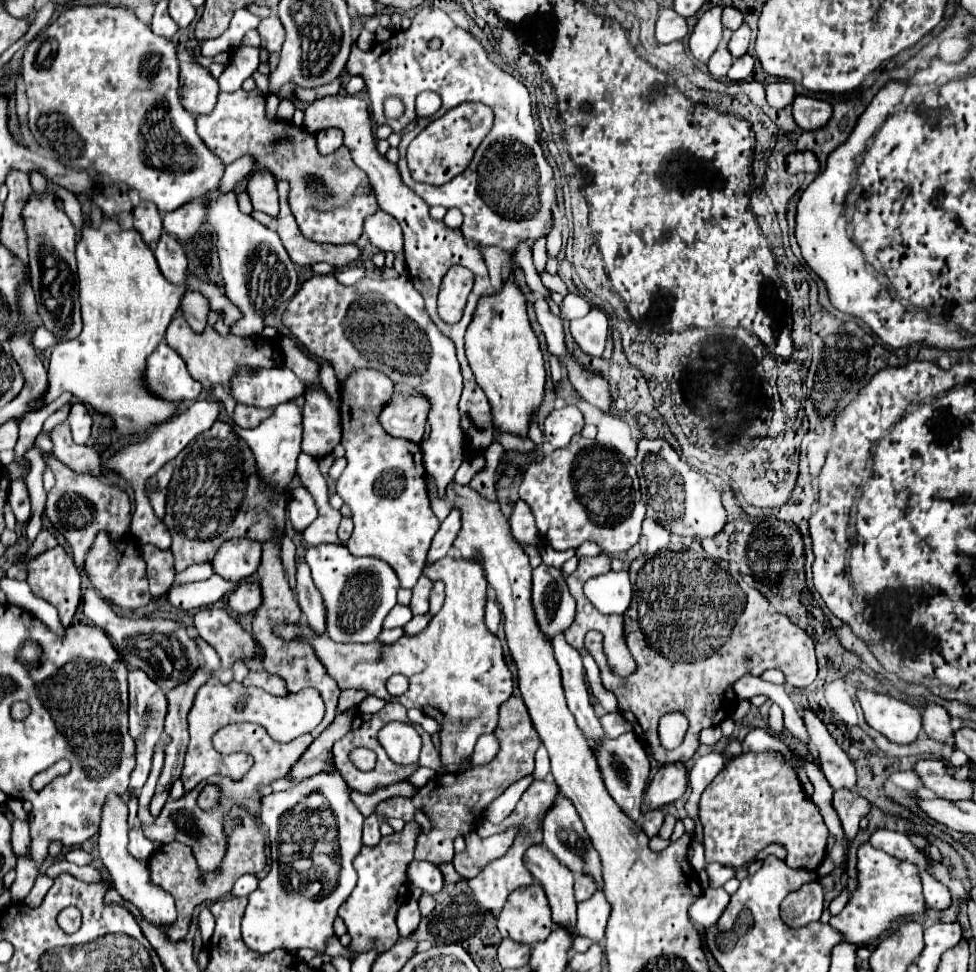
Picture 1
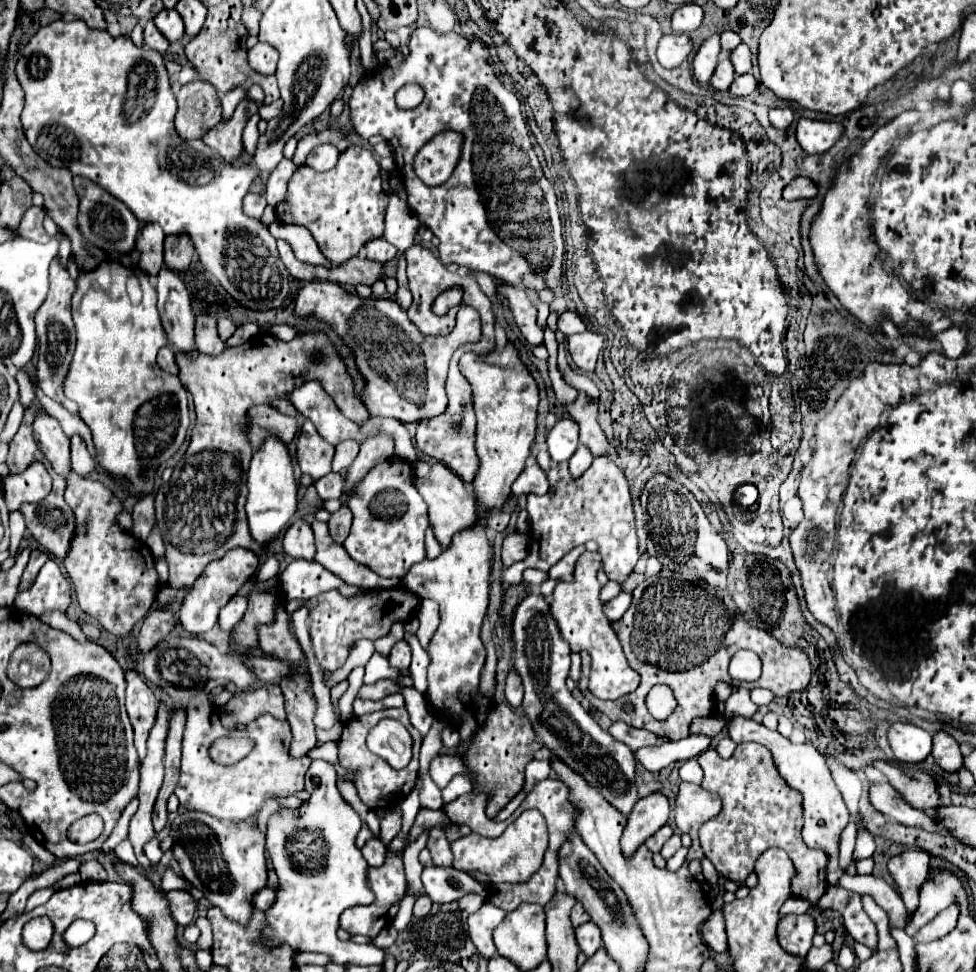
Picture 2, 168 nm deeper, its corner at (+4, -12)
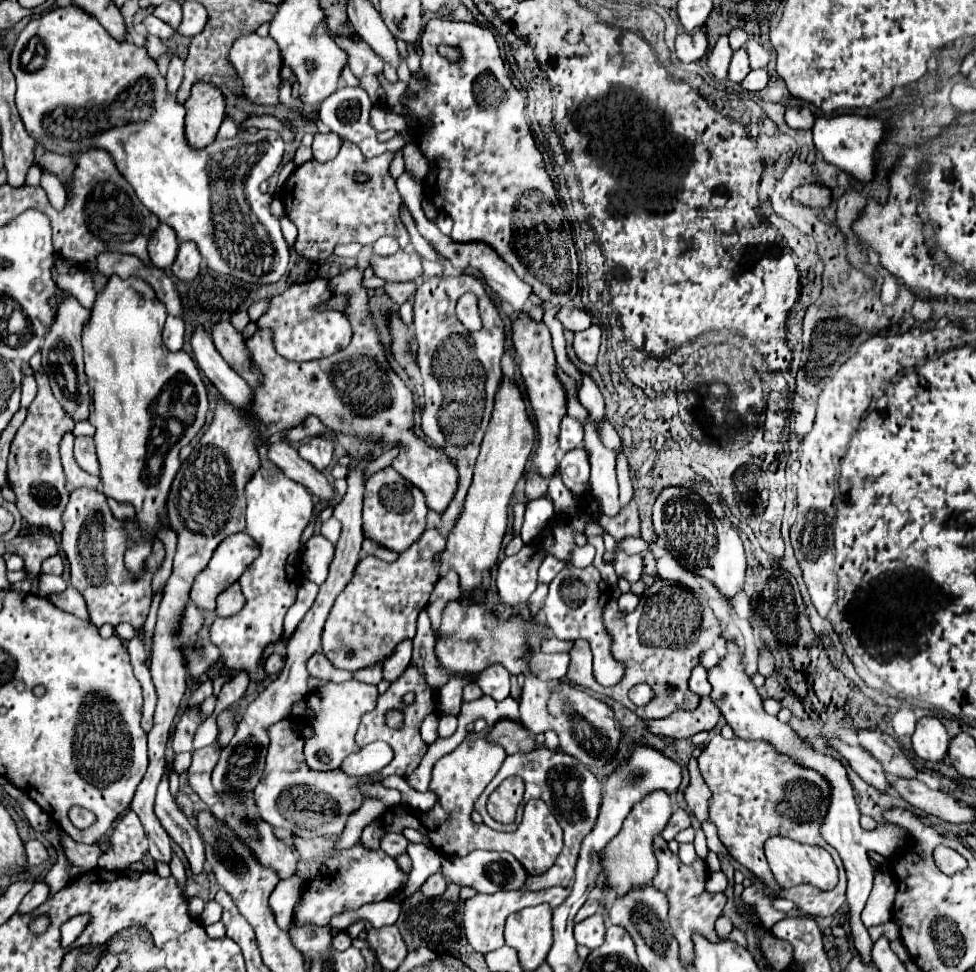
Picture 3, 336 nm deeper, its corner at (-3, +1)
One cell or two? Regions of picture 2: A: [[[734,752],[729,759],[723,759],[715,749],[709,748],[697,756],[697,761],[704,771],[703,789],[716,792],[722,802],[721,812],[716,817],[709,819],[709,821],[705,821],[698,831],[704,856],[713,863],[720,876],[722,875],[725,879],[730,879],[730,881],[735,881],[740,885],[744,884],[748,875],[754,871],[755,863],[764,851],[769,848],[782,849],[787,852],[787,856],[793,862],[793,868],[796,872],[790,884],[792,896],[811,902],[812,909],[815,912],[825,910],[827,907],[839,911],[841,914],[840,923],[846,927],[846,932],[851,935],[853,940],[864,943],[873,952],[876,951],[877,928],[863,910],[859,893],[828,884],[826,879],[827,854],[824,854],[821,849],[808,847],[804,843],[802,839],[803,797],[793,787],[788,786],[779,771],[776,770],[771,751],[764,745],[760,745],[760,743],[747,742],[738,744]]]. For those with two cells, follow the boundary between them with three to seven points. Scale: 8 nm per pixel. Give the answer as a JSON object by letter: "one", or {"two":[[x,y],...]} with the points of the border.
{"A":{"two":[[828,884],[825,887],[824,893],[817,900],[816,904],[821,909]]}}

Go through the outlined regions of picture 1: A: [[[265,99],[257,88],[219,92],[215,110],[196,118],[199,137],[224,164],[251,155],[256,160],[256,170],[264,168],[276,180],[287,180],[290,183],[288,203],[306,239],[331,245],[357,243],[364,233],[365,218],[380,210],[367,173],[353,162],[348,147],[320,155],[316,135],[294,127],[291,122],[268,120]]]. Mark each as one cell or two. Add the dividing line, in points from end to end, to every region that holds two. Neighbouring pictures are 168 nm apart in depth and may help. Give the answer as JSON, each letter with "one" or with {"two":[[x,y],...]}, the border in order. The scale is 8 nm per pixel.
{"A":"one"}

